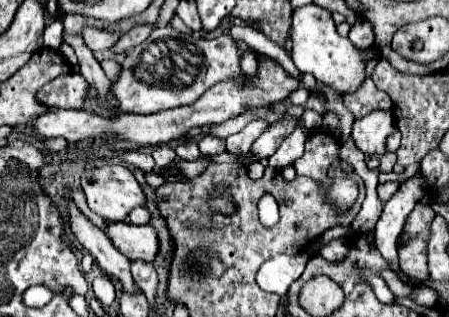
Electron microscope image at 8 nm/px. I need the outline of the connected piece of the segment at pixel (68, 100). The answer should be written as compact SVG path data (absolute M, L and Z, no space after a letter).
M65 74L47 82L37 90L37 100L49 110L81 108L87 98L89 84L81 74Z

